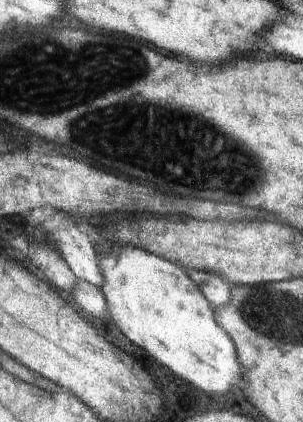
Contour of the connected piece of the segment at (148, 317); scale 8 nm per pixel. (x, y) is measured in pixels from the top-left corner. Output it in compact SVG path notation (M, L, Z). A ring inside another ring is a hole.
M113 237L110 239L101 238L101 242L94 246L102 274L102 293L106 298L108 316L110 317L110 320L113 320L117 328L119 328L118 332L123 333L127 340L135 342L137 346L145 348L145 350L147 350L147 352L149 352L149 354L151 354L157 362L161 362L161 364L165 364L167 368L171 368L171 370L173 370L179 378L187 380L189 384L193 384L193 386L197 386L197 388L201 388L201 390L205 390L205 392L209 392L209 390L211 390L211 394L225 394L225 392L229 392L229 390L231 390L231 386L233 386L233 382L241 376L241 366L239 366L239 362L237 362L235 346L233 346L231 338L229 338L229 336L227 336L227 334L219 328L219 325L216 323L214 312L215 308L213 308L210 302L202 295L202 292L193 280L189 278L189 275L185 272L185 268L183 268L181 264L177 264L167 260L166 258L157 256L152 252L146 251L144 248L139 248L138 246L130 245L129 243L120 244L118 240Z

